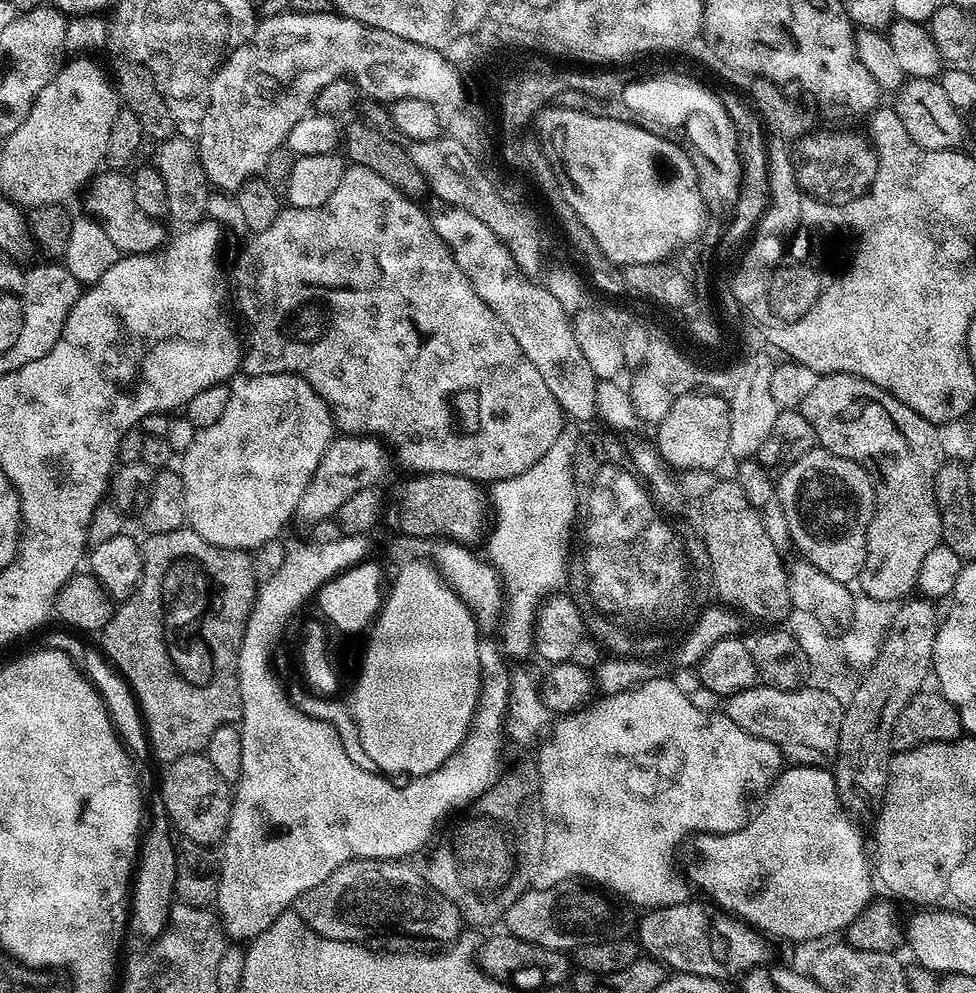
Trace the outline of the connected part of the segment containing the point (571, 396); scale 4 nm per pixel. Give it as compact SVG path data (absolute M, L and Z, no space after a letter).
M440 206L430 216L434 230L446 242L454 254L462 274L474 286L474 290L498 318L514 334L514 342L522 346L522 354L534 362L534 370L542 374L542 382L550 389L550 394L564 411L565 417L576 420L593 419L596 416L597 378L590 370L582 350L578 350L578 340L574 338L572 320L544 287L533 277L526 276L514 262L507 244L503 244L486 222L474 218L465 208Z

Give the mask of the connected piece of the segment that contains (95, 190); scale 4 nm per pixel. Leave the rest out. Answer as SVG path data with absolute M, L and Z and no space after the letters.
M104 170L93 176L83 193L83 211L106 232L106 237L110 238L120 254L144 256L148 252L159 252L166 244L165 225L159 220L151 220L142 214L142 210L138 210L138 202L134 202L132 181L124 175L120 170Z

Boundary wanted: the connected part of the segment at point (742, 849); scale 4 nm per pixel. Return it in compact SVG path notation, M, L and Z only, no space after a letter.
M798 764L786 768L771 781L770 787L763 793L764 805L757 812L755 809L754 815L741 828L733 832L719 834L696 834L685 840L682 845L682 872L689 885L693 889L701 888L709 896L707 899L719 911L726 912L729 916L734 916L738 920L743 920L749 928L771 938L773 941L793 940L794 943L800 944L803 940L820 940L823 936L830 935L831 932L843 933L850 927L851 923L858 918L860 912L874 900L874 895L872 895L874 868L870 863L869 853L868 856L864 853L864 836L860 833L859 826L852 822L853 817L840 803L836 793L835 775L827 767L814 764Z

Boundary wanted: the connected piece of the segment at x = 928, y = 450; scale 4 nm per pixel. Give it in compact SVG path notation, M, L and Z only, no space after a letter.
M841 372L820 376L817 385L802 398L798 411L814 428L819 447L838 458L862 466L872 478L876 508L872 511L872 521L866 534L866 558L858 577L859 591L883 602L900 602L911 597L923 559L941 543L940 512L936 508L934 492L935 475L942 463L937 425L910 410L910 406L886 390Z

